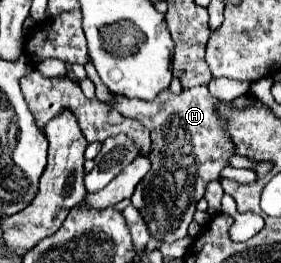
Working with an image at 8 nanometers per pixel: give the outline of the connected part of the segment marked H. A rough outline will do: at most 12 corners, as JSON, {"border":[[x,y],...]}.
{"border":[[208,85],[114,109],[152,133],[132,205],[152,237],[188,235],[234,155]]}

